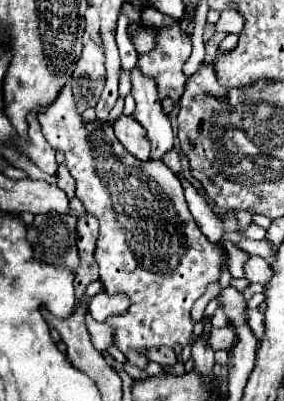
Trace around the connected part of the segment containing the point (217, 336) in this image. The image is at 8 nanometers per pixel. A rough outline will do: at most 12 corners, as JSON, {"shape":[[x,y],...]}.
{"shape":[[233,326],[213,328],[209,346],[229,350],[235,342]]}

